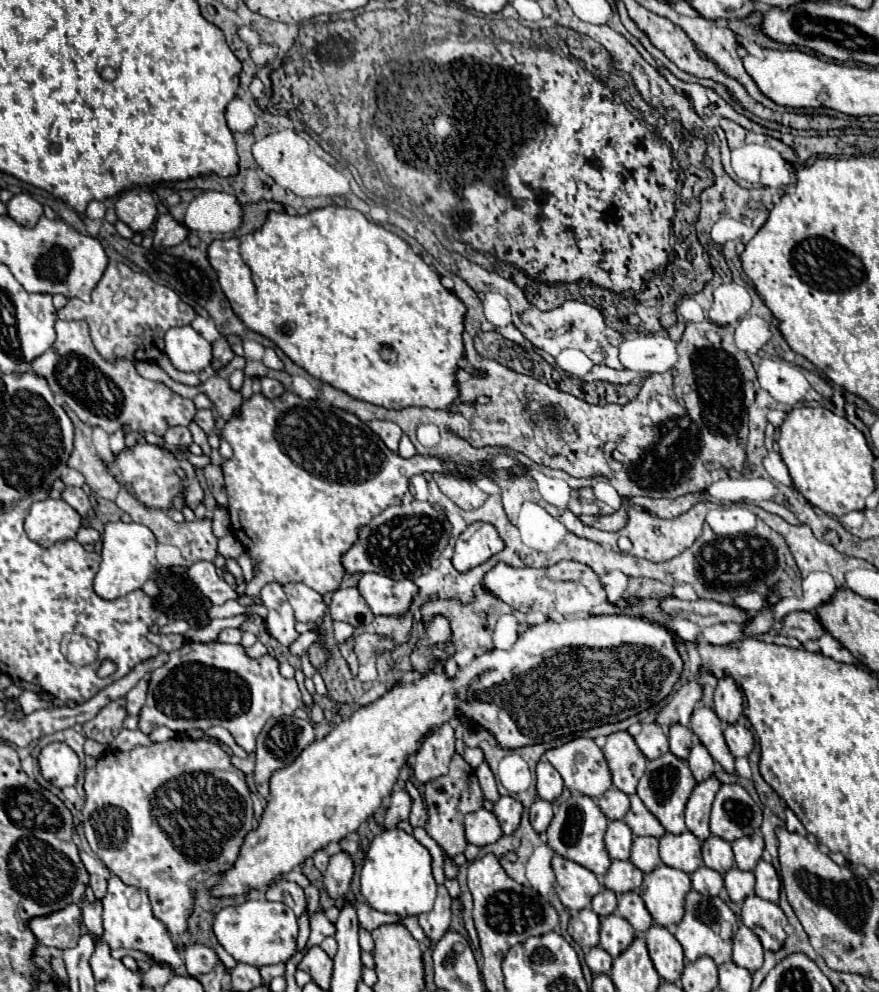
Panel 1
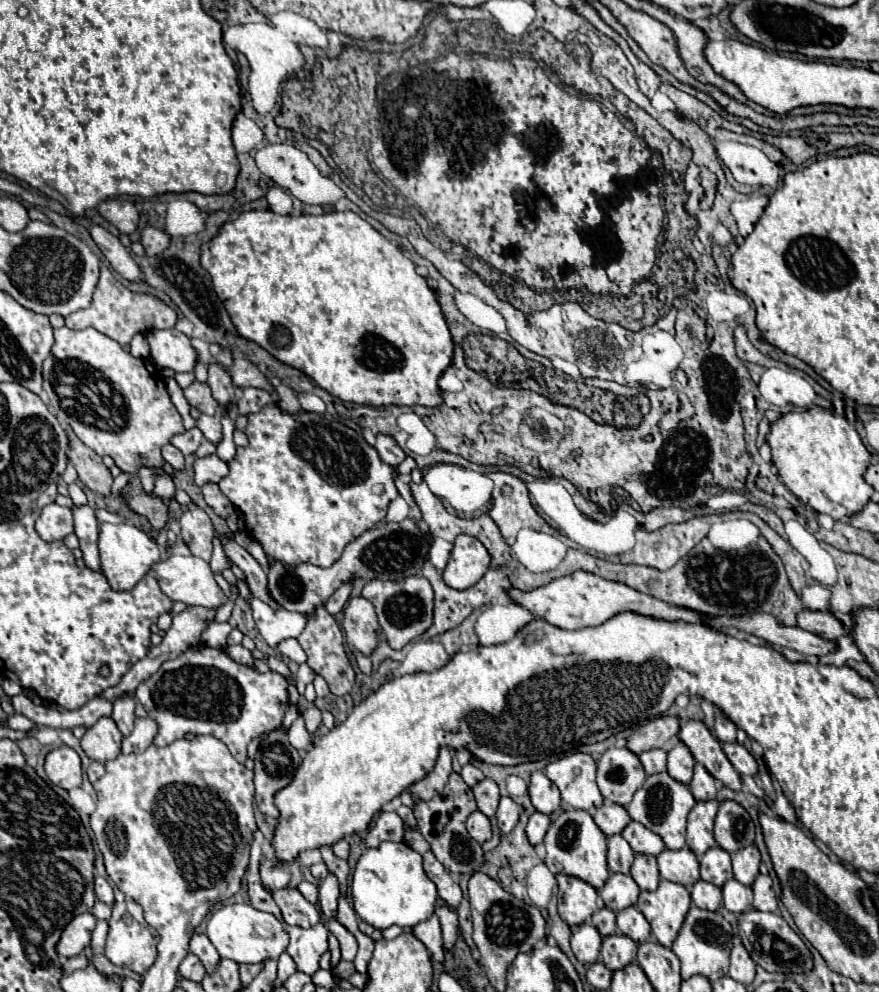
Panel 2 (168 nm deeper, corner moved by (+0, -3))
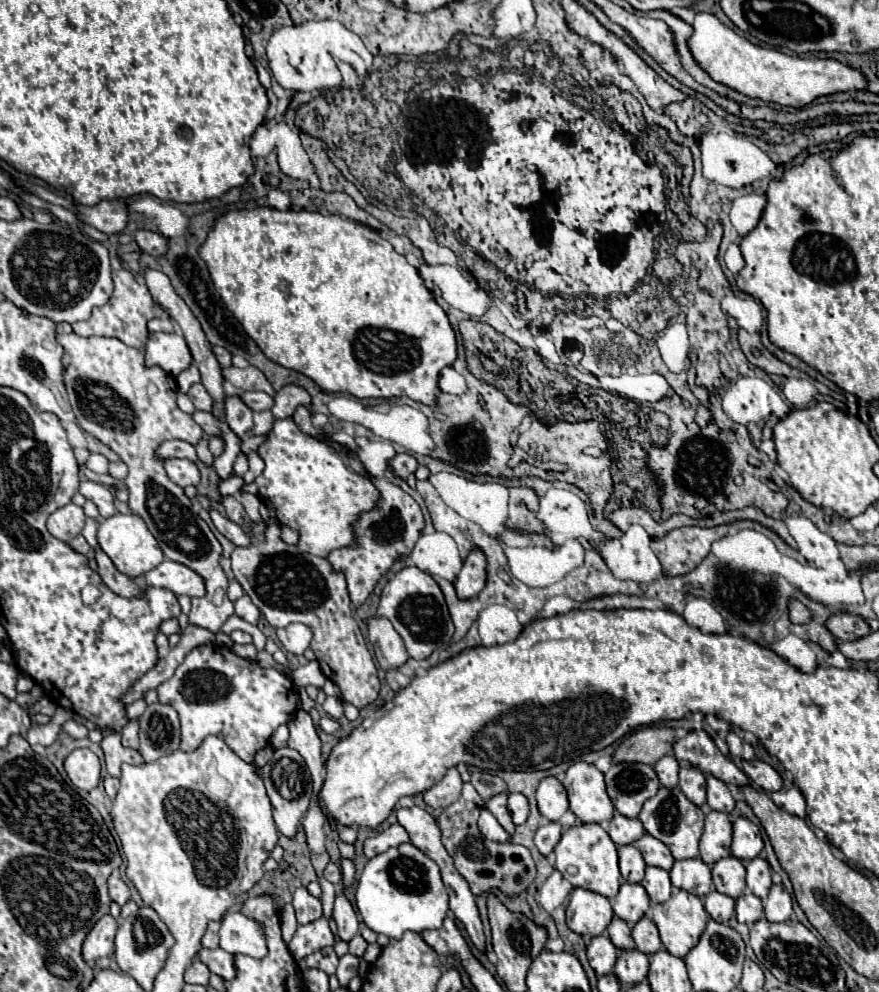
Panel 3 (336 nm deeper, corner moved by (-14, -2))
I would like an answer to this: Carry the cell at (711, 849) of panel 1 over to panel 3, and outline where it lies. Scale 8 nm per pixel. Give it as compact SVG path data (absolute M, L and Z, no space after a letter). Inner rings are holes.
M734 856L722 858L712 866L714 888L730 898L738 898L746 892L746 878L744 876L746 876L744 864Z

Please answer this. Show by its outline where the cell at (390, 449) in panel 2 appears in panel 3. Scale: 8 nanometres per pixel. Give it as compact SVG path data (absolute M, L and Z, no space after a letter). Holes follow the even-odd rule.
M396 454L390 460L390 468L392 468L394 476L406 480L410 474L414 474L414 470L418 468L418 464L416 464L416 460L410 454Z

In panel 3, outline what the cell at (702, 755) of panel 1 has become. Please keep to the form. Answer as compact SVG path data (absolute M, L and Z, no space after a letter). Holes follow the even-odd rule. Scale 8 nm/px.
M708 776L708 782L706 782L706 792L708 792L708 806L716 812L726 812L730 814L734 810L734 798L730 796L730 790L728 786L714 778L714 776Z

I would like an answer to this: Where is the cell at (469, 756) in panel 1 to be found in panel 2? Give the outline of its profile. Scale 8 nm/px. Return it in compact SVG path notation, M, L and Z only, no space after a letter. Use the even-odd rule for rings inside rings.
M466 763L464 767L462 767L462 779L466 781L466 785L468 787L474 787L478 781L482 781L484 779L484 773L476 767L476 765L472 765L472 763Z

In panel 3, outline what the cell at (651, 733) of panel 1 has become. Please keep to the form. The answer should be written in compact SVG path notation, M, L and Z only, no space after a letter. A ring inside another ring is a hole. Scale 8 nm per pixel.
M664 756L662 760L656 762L654 766L656 774L658 774L658 780L664 788L676 788L678 786L678 770L680 770L680 764L678 760L674 760L674 756Z

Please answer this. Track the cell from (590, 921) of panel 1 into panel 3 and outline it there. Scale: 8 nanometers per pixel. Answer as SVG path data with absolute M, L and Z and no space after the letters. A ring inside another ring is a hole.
M606 934L592 938L590 946L588 946L588 962L594 968L594 972L598 976L604 974L612 974L614 970L614 960L618 958L614 944L610 942L610 938Z

